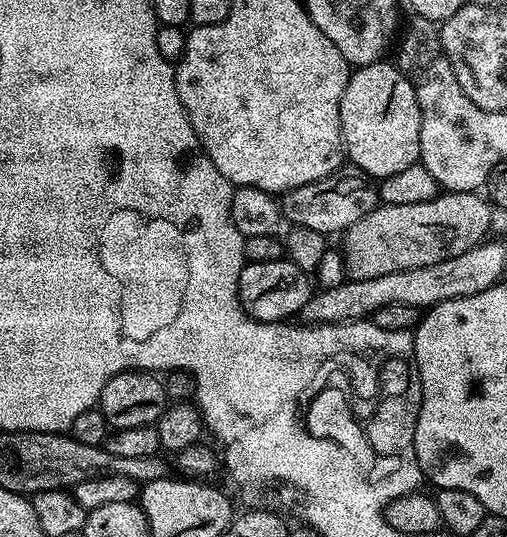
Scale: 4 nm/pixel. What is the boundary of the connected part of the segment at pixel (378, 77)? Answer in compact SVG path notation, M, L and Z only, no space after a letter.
M384 63L359 65L349 75L340 107L340 129L347 159L353 160L363 175L377 181L418 163L422 130L414 86L410 86L395 63Z

